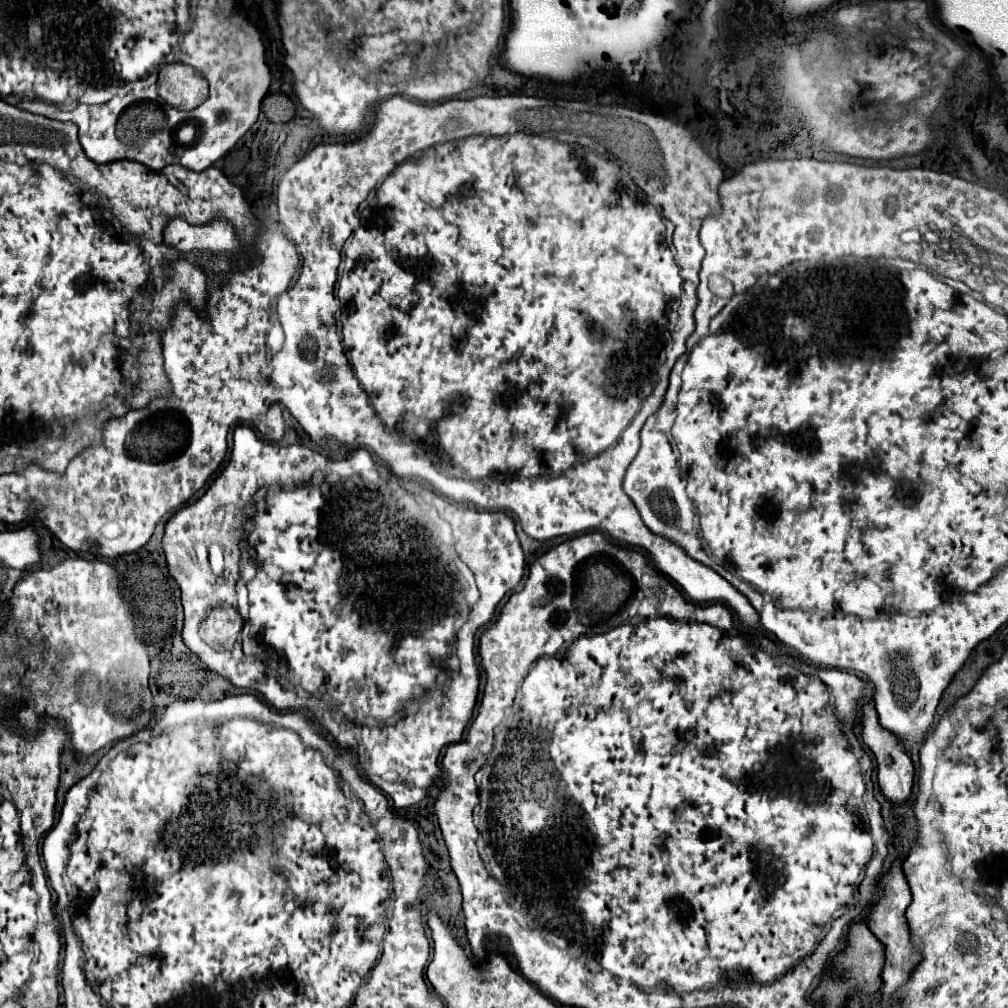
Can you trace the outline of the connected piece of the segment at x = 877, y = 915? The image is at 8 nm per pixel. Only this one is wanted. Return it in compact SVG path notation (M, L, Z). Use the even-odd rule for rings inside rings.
M901 859L893 861L889 873L885 873L881 877L879 885L883 887L883 895L871 907L869 927L875 933L875 937L885 945L885 971L889 969L889 1001L893 1001L895 989L899 989L909 979L909 973L921 961L921 955L913 949L911 935L909 935L909 925L907 925L907 919L905 919L905 909L911 903L911 891L909 891L909 885L905 881L905 875L901 871Z

